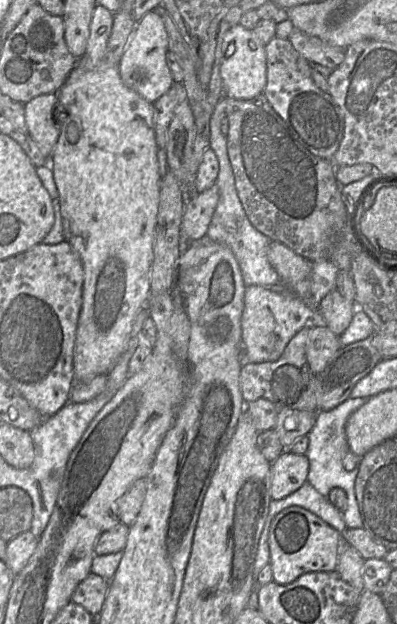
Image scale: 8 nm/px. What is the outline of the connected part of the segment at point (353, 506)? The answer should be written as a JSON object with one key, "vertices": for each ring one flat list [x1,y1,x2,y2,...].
{"vertices":[[349,397,331,410,319,411,316,416,315,424,307,435,309,438,309,446,306,453,309,460,308,482,326,498,328,498,328,495,333,488,340,488,345,491,348,504,345,512,343,512,343,517,347,529,362,529,363,522,355,493,358,466,352,471,345,470,343,466,343,459,350,451,345,426,350,415,364,405,369,398,370,397]]}

